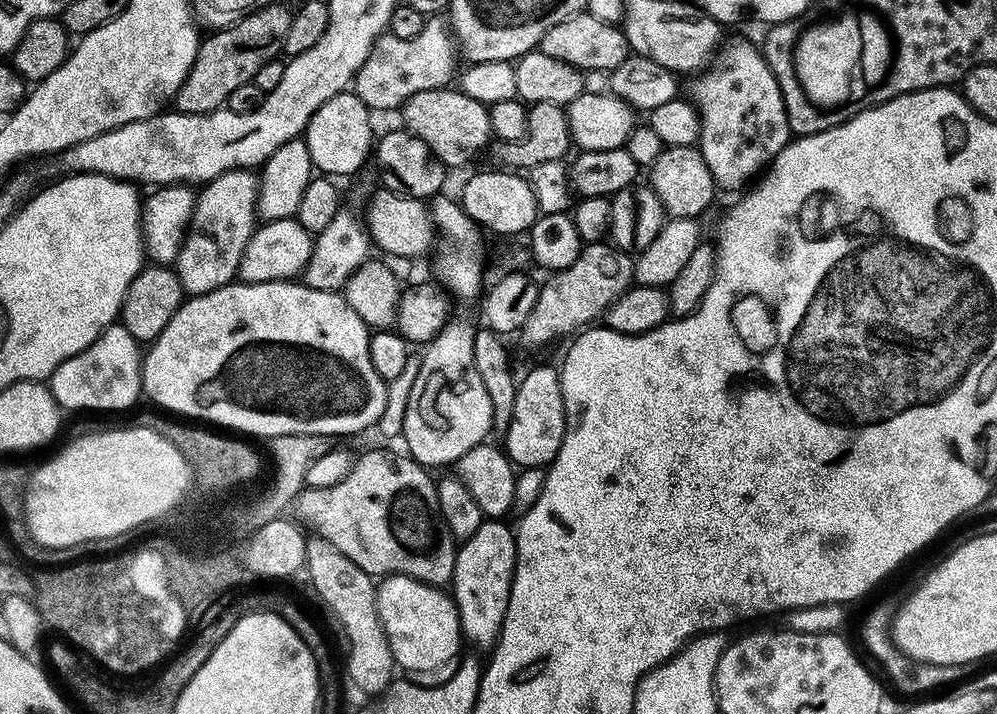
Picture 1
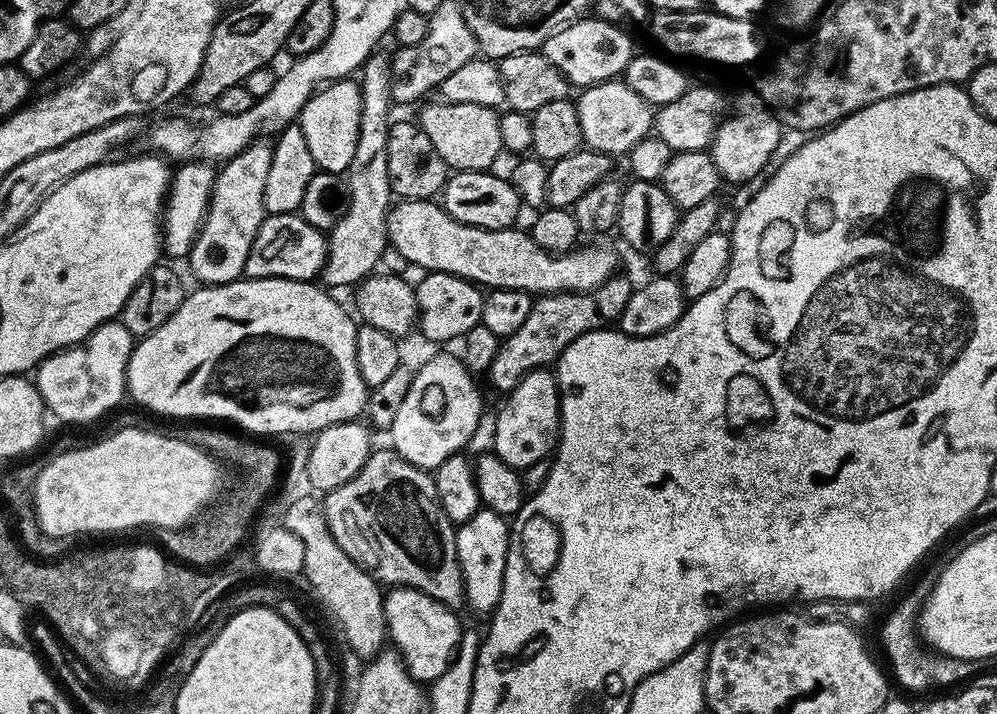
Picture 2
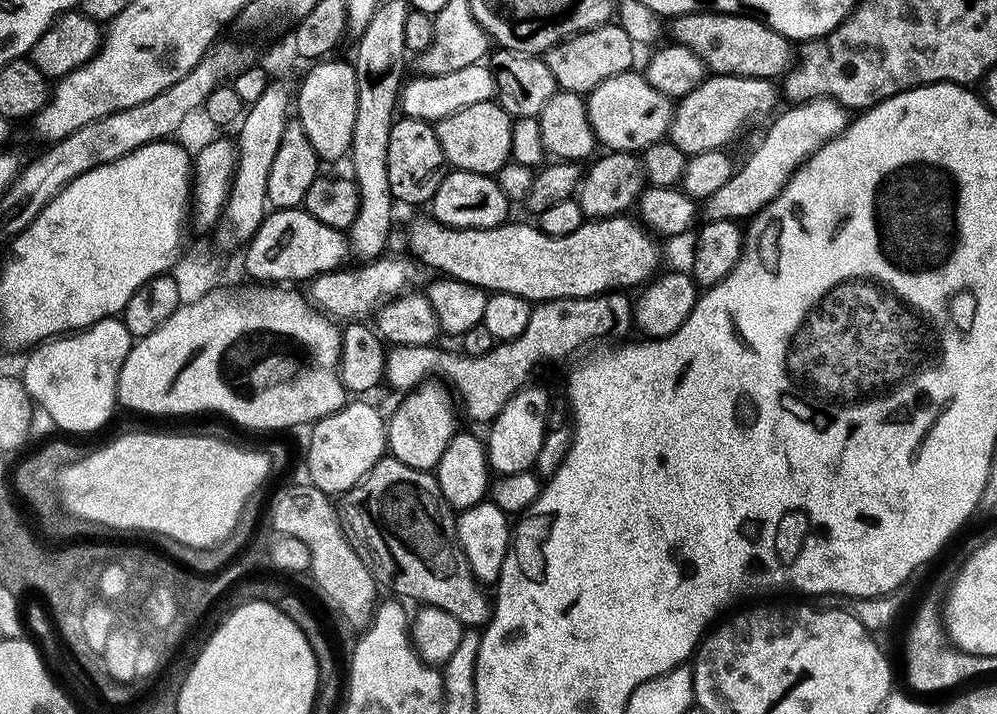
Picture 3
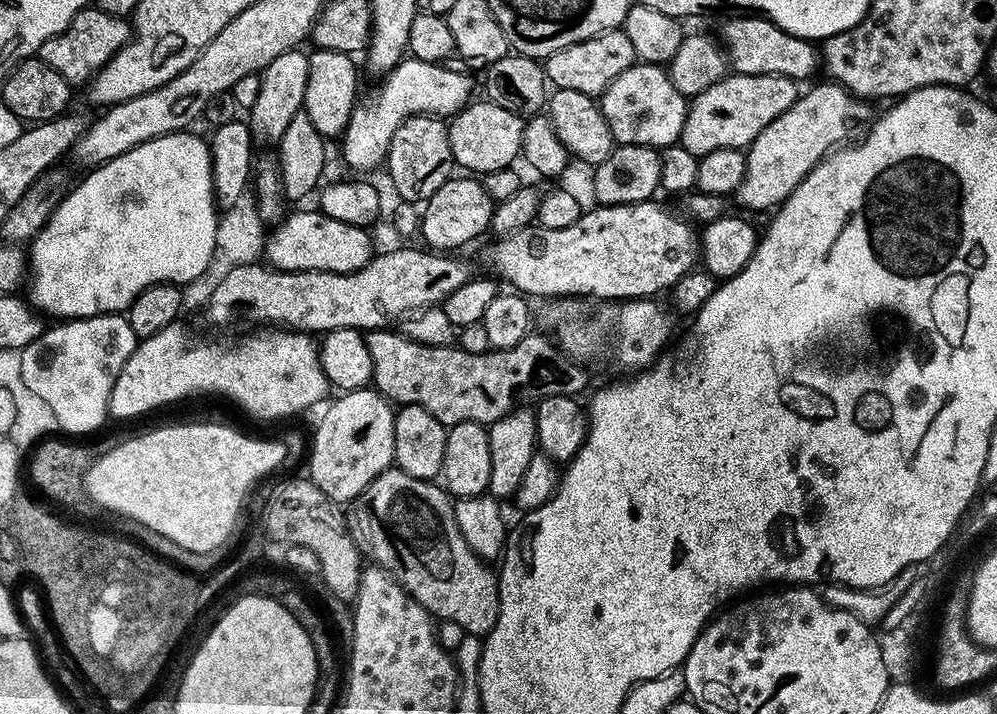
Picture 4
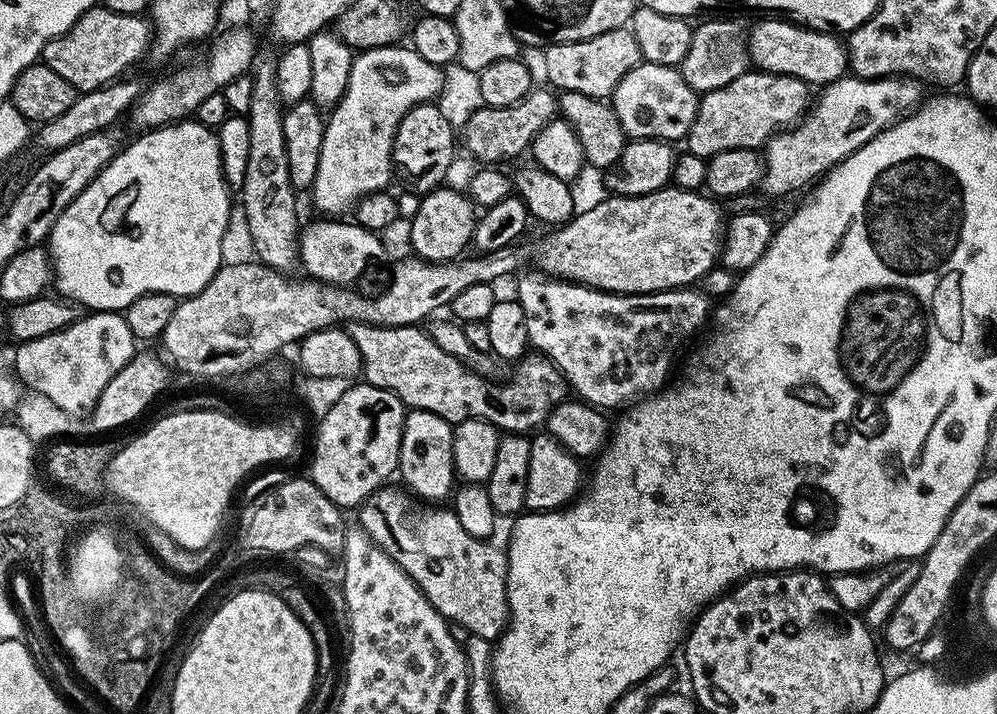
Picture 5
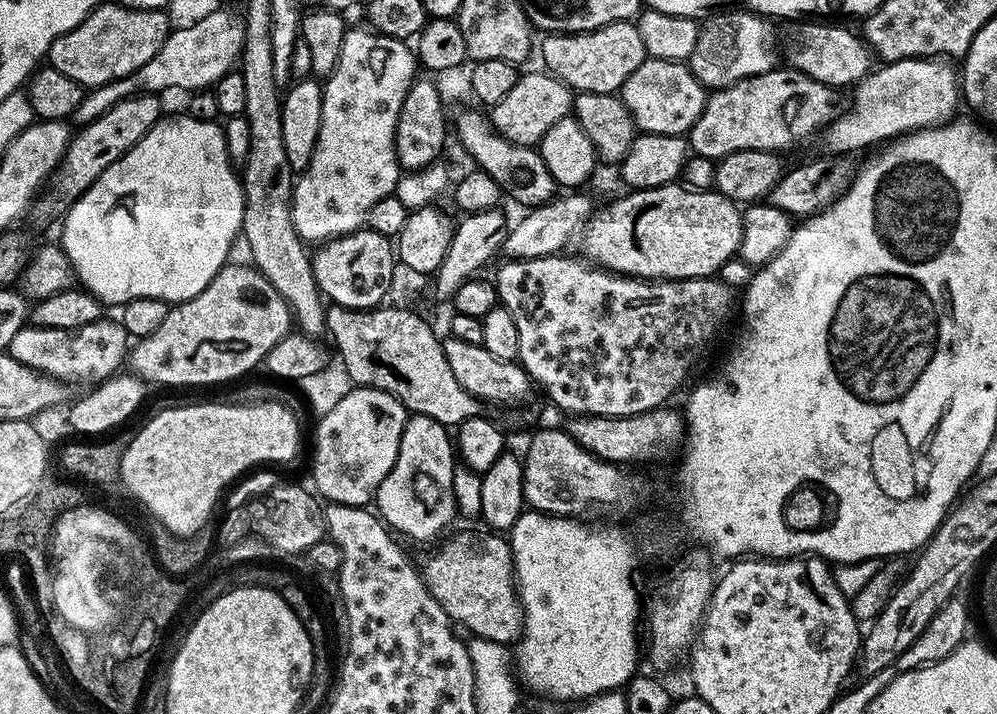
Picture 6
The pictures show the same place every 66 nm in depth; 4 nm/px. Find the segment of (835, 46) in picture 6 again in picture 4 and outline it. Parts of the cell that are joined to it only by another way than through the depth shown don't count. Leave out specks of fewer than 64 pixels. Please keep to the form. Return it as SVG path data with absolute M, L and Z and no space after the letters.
M740 14L737 20L724 24L723 47L733 73L742 76L788 76L803 82L818 72L818 48L811 40L803 40L782 30L771 20L759 14Z

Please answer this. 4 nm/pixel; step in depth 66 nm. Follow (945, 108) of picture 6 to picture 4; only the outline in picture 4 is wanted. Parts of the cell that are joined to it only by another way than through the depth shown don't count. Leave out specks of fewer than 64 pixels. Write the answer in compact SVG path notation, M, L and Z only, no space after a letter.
M827 83L814 85L805 96L804 93L797 95L790 110L774 118L774 122L748 145L746 174L734 193L734 199L742 207L752 212L779 208L829 152L847 145L856 131L859 133L869 127L869 101L853 96L840 84Z

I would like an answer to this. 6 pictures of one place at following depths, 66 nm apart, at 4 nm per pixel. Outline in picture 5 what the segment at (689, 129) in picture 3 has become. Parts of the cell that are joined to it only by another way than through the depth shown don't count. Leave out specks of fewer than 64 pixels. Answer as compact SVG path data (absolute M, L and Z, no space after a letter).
M749 70L734 82L699 97L700 105L686 137L687 151L705 158L722 150L763 149L785 126L792 126L810 107L810 85L793 76Z

